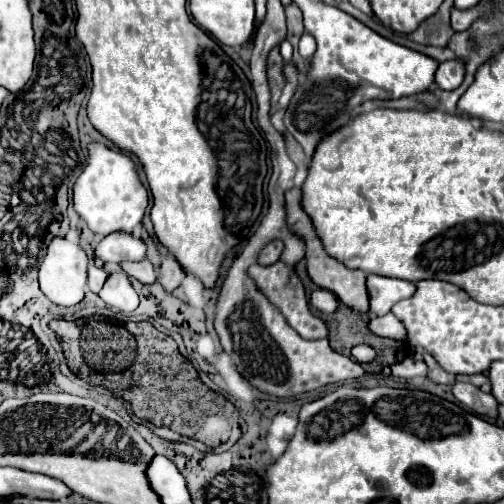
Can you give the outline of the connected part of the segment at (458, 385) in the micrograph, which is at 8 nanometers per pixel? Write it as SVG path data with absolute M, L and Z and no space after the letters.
M456 381L452 385L452 393L472 413L482 415L482 417L496 417L498 403L492 397L492 393L484 393L484 391L480 391L480 387L470 385L470 383L462 383L462 381Z

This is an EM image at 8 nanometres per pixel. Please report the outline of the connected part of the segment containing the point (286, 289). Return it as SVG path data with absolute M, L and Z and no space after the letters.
M278 261L278 263L274 263L274 265L270 265L270 267L252 265L252 267L248 269L248 273L250 273L250 277L256 281L256 285L268 295L268 299L274 301L274 305L282 311L282 315L286 317L286 321L288 321L304 339L318 339L318 337L326 337L326 335L328 335L326 323L310 313L304 285L302 285L300 277L296 275L294 267L286 265L284 261Z

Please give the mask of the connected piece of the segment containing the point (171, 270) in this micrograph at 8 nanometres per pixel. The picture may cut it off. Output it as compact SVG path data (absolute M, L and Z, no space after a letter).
M166 257L160 265L160 275L158 275L158 283L164 287L166 293L172 293L180 283L182 279L186 277L186 273L182 271L182 267L178 265L178 261L174 261L174 257Z

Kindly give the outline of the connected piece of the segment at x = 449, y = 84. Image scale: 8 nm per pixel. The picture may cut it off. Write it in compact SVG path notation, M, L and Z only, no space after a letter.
M454 59L454 61L444 61L438 65L436 71L436 85L444 91L452 91L456 87L460 87L464 79L464 63Z

